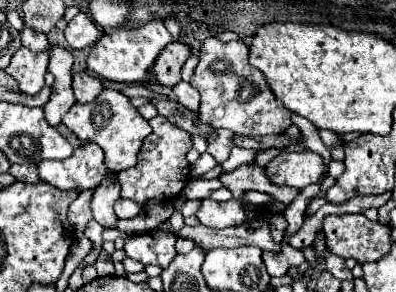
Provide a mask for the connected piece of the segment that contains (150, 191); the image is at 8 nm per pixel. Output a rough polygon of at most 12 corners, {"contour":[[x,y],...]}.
{"contour":[[153,117],[137,165],[117,173],[141,207],[187,185],[191,137]]}

